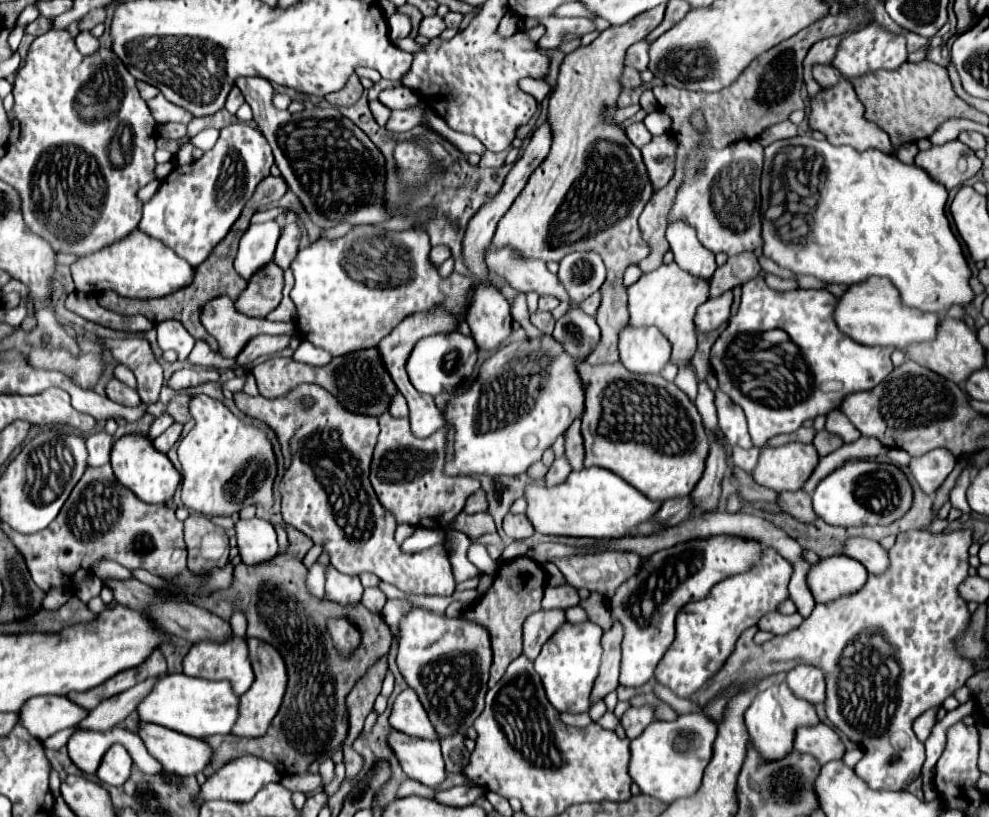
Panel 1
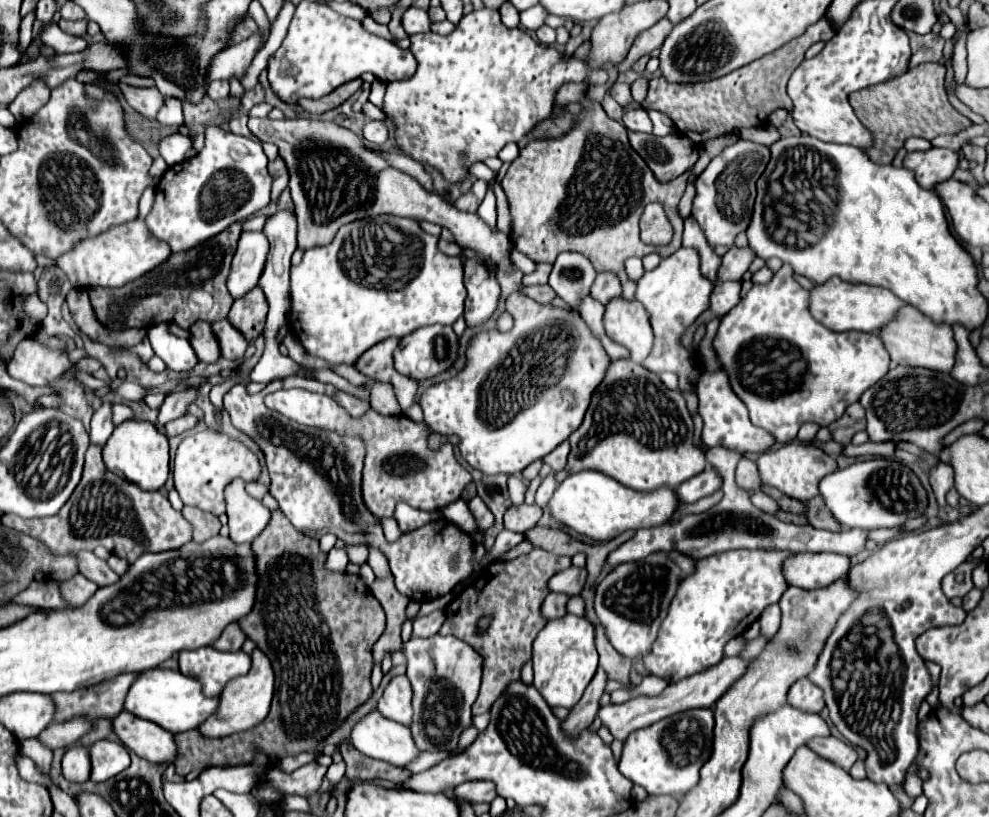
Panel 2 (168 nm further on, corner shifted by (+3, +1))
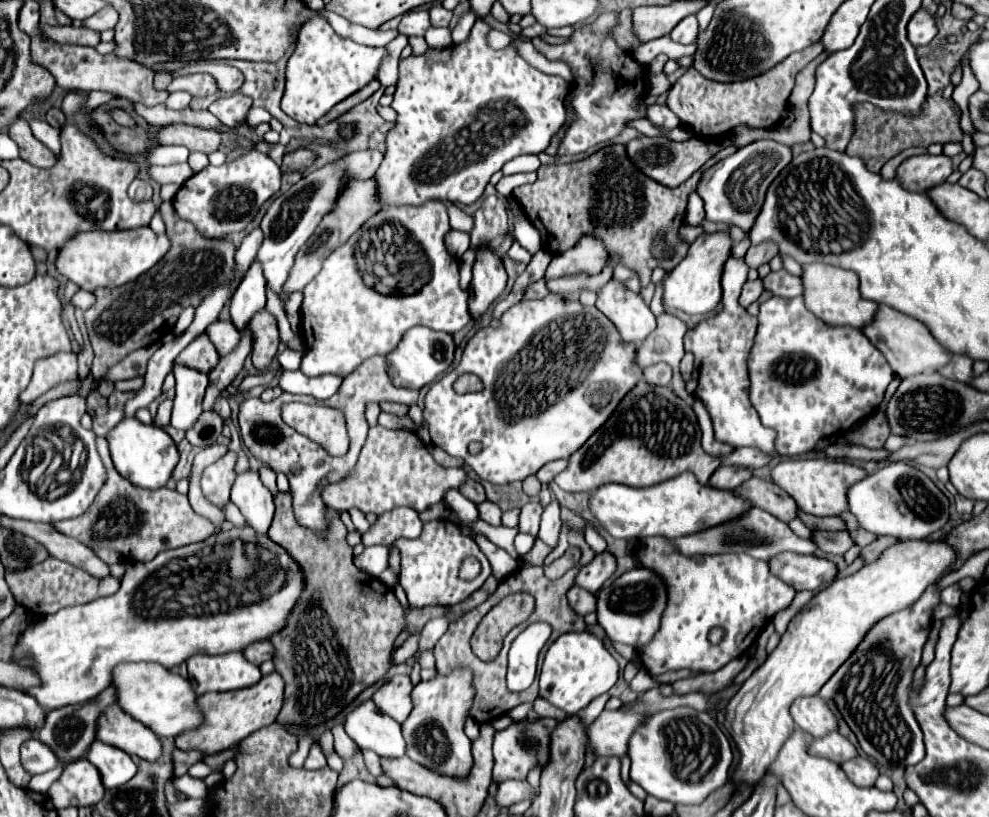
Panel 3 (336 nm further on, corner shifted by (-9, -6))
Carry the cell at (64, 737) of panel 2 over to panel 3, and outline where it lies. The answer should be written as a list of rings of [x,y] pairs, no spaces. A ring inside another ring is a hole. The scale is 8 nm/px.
[[[29,738],[27,742],[21,744],[21,762],[25,770],[31,774],[41,774],[61,764],[59,756],[37,738]]]

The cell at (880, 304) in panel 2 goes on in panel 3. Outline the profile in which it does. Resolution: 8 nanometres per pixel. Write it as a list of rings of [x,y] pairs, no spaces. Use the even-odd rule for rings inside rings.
[[[821,262],[803,266],[803,286],[805,286],[805,306],[821,318],[829,326],[851,326],[863,330],[865,324],[871,324],[879,304],[873,300],[865,300],[859,294],[859,276],[851,270],[843,270],[837,266],[827,266]]]

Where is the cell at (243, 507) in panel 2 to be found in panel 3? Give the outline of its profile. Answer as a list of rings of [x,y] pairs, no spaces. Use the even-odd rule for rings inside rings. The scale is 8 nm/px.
[[[247,470],[237,476],[231,488],[231,502],[241,510],[247,526],[251,526],[257,534],[269,530],[275,514],[275,504],[271,492],[263,486],[257,472]]]

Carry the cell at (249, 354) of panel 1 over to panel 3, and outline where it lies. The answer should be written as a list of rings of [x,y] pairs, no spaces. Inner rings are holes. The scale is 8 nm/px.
[[[217,322],[217,324],[209,324],[207,334],[213,342],[213,346],[217,348],[219,356],[227,356],[229,352],[233,352],[233,348],[237,348],[241,334],[237,332],[237,328],[233,328],[231,322]]]

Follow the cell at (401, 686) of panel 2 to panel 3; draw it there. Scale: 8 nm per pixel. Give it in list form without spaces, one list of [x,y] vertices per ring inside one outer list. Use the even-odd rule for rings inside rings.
[[[393,676],[387,684],[383,684],[373,694],[373,702],[383,714],[391,716],[401,724],[405,722],[405,716],[409,716],[409,712],[413,710],[411,690],[413,690],[413,684],[409,676]]]

